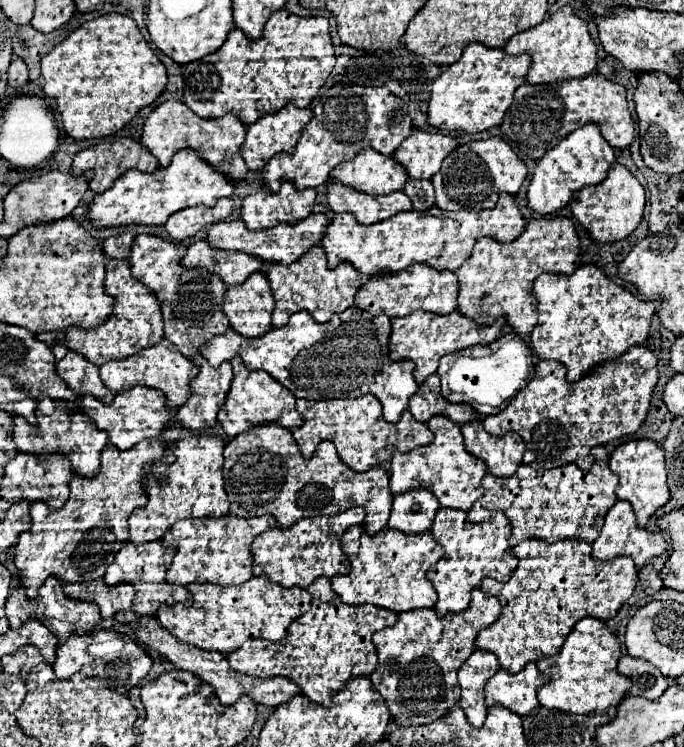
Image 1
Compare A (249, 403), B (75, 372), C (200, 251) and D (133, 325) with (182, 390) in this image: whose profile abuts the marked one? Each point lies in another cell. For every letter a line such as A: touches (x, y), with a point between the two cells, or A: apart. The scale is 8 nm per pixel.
A: apart
B: touches (104, 383)
C: apart
D: touches (131, 355)

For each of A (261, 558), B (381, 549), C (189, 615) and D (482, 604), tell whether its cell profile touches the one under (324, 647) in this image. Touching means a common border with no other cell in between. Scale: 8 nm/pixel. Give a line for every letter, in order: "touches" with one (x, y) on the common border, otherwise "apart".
A: touches (318, 577)
B: touches (360, 603)
C: touches (285, 632)
D: touches (375, 646)

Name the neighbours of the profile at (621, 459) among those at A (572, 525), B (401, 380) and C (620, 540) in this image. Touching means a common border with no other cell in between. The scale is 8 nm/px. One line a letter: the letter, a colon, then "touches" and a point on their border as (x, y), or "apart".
A: touches (616, 476)
B: apart
C: touches (632, 511)

